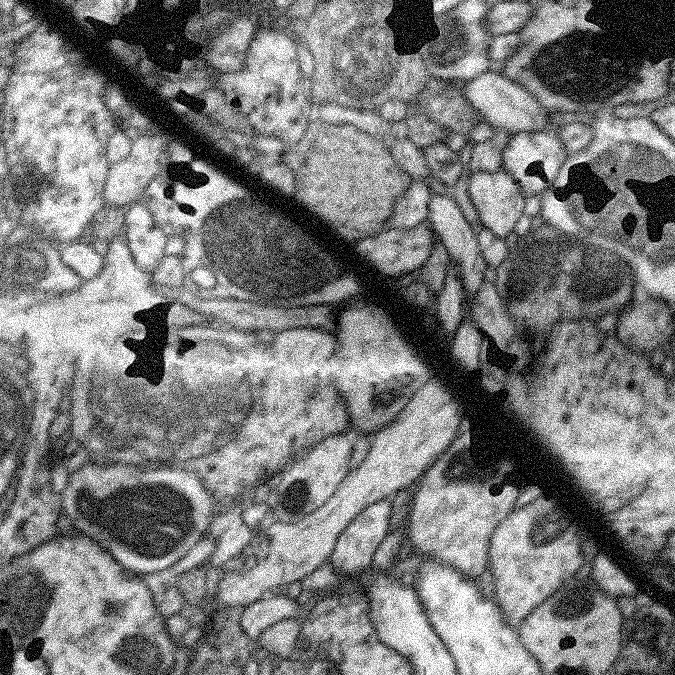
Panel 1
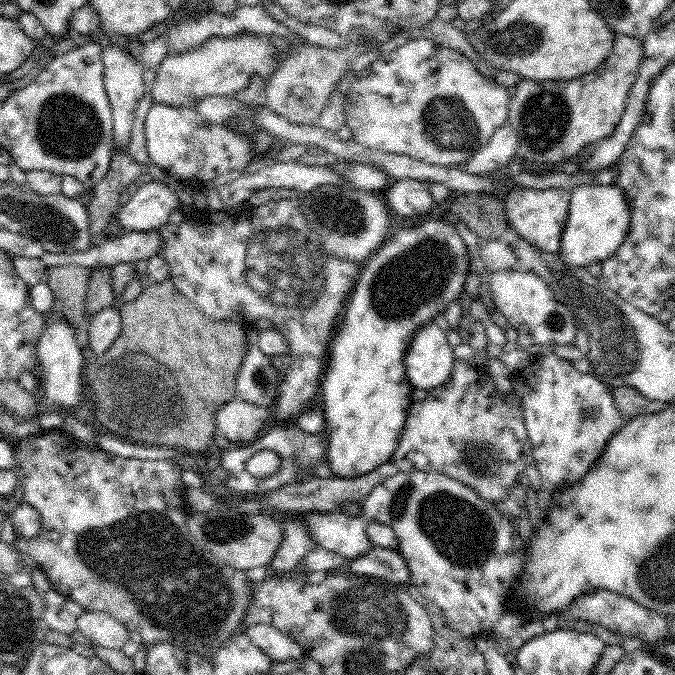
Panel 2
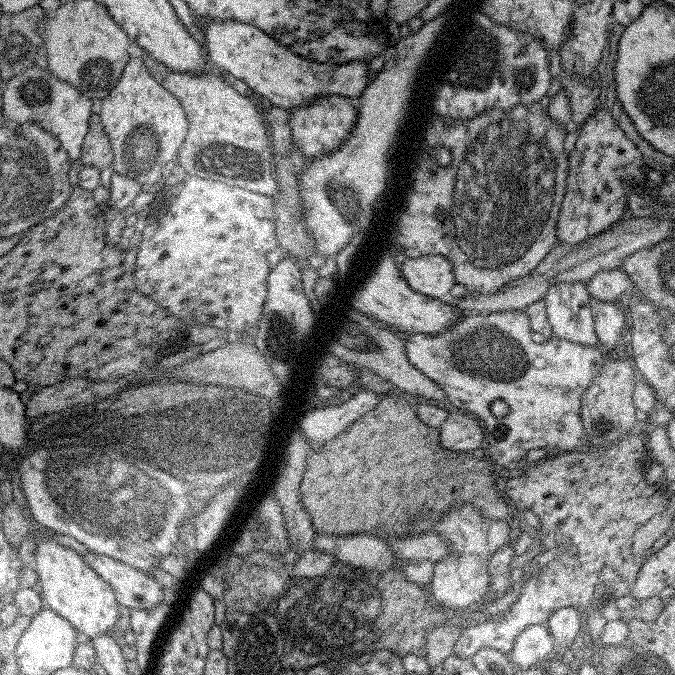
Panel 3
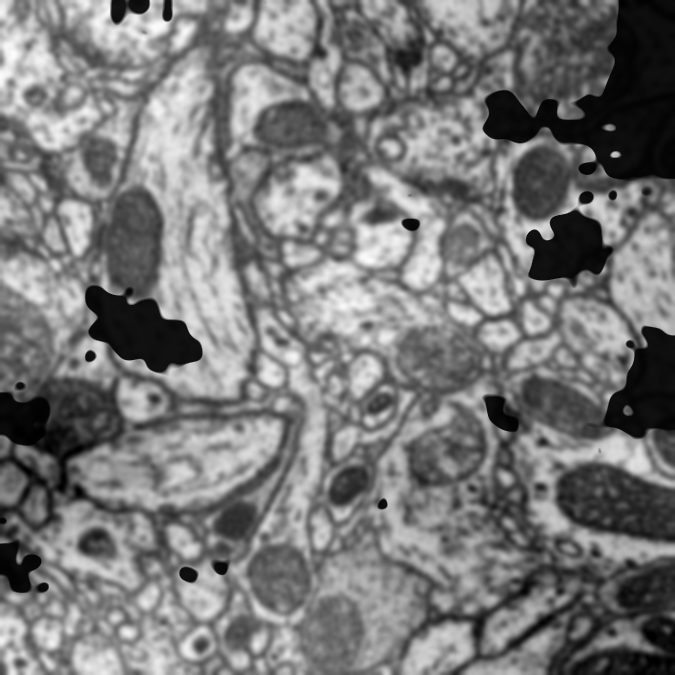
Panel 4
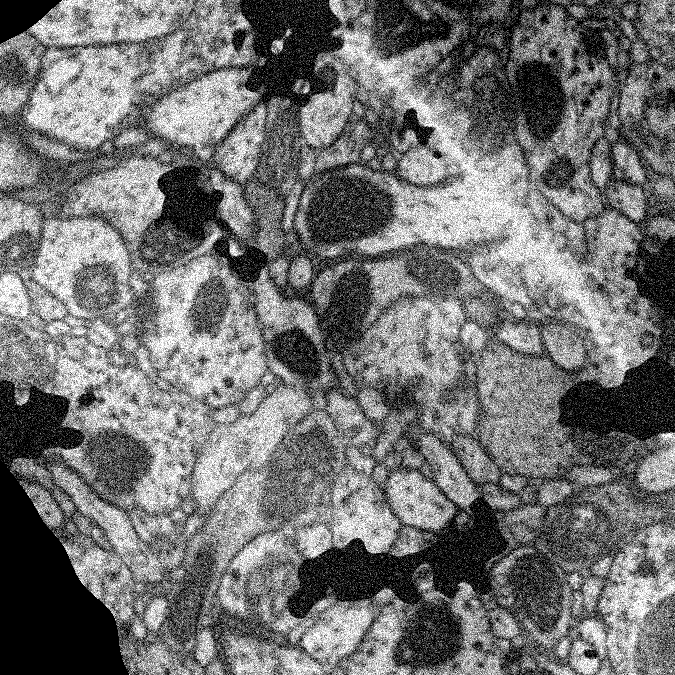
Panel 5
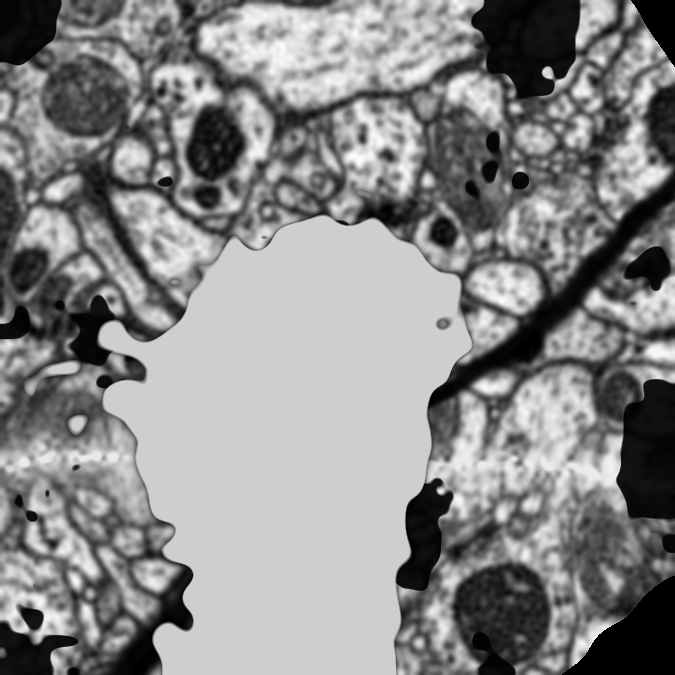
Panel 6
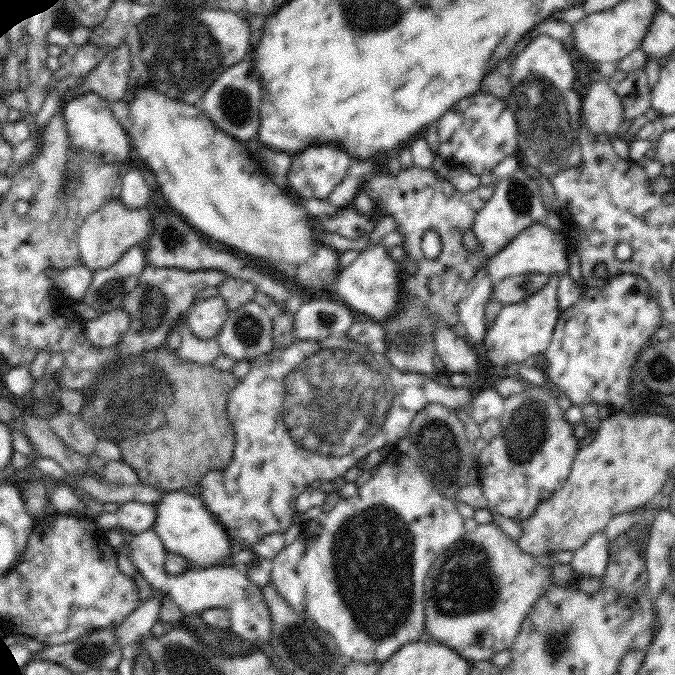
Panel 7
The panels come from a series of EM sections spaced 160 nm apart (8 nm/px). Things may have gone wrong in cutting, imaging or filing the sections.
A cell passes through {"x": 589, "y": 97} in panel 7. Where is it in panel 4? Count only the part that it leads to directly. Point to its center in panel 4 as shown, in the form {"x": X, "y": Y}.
{"x": 360, "y": 91}

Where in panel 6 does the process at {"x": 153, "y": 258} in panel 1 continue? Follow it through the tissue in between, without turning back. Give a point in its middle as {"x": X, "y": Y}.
{"x": 220, "y": 134}

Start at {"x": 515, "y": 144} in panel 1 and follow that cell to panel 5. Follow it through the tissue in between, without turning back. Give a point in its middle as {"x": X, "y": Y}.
{"x": 363, "y": 526}

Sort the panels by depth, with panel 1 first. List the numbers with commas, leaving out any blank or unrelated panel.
1, 3, 5, 2, 6, 7, 4

